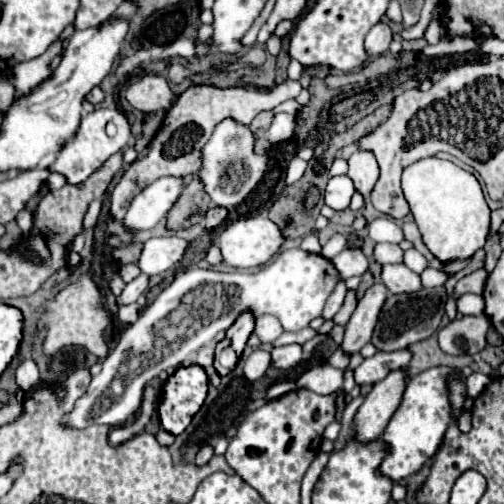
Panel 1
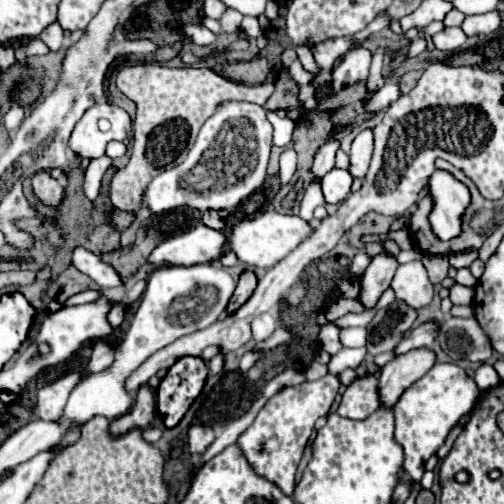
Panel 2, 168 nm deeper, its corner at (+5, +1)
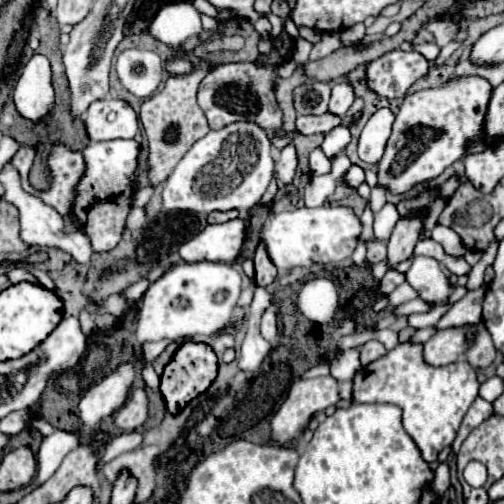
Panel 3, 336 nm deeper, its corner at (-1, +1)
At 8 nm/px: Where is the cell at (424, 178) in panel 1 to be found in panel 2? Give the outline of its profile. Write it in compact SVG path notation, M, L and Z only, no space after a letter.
M438 169L430 177L430 195L434 197L434 209L430 213L432 231L442 241L460 235L460 217L470 203L470 191L466 185L456 181L450 173Z

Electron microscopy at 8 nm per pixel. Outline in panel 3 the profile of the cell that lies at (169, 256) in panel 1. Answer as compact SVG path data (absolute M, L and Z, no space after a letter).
M240 217L228 223L208 224L208 227L200 231L196 237L180 245L178 255L186 263L198 261L232 263L238 257L240 247L244 243L244 229L246 221Z

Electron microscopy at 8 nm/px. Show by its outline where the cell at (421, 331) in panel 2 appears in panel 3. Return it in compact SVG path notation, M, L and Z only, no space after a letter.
M484 287L476 291L468 291L460 301L456 301L448 313L434 325L438 331L450 329L450 327L468 327L478 325L482 321L482 299L484 299Z

